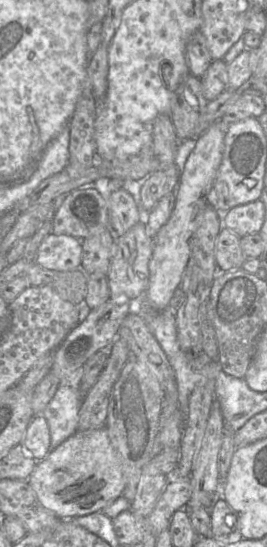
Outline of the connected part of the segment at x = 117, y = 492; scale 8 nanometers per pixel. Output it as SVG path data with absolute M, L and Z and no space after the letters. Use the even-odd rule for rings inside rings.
M105 427L75 432L59 446L53 448L43 460L37 461L28 478L28 483L43 507L60 519L74 519L103 511L114 500L122 496L125 487L122 465Z

